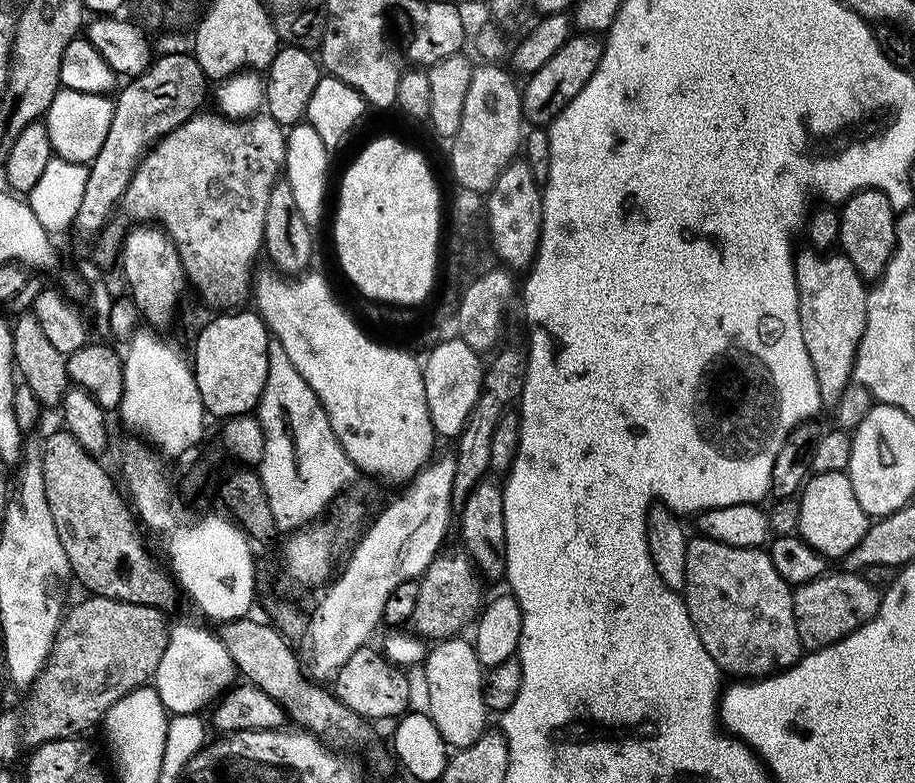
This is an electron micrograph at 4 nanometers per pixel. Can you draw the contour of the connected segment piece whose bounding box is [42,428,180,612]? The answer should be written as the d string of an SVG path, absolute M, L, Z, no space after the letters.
M63 428L57 429L57 432L52 432L48 437L43 437L44 457L42 458L42 486L46 486L46 503L50 506L50 518L54 518L54 530L58 530L58 538L61 539L62 550L66 553L67 561L70 562L72 576L74 580L78 580L91 595L116 599L138 605L150 605L157 607L160 611L170 612L178 602L178 594L180 595L179 587L173 580L173 577L158 564L157 560L146 550L143 540L138 534L135 518L131 505L127 502L125 495L121 489L115 486L111 476L102 468L102 463L97 457L91 456L88 451L84 450L79 445L78 440L72 434Z

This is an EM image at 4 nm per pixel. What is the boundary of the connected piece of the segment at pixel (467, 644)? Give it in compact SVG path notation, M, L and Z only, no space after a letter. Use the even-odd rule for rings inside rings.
M453 638L433 643L427 649L427 655L422 663L424 684L428 687L428 705L426 705L426 711L434 722L434 726L438 726L438 734L442 734L442 738L448 743L449 749L452 750L465 748L474 742L478 742L480 735L486 731L487 724L484 723L490 719L490 713L484 707L484 699L482 698L485 669L481 667L478 654L473 648L473 641L468 638L464 639Z

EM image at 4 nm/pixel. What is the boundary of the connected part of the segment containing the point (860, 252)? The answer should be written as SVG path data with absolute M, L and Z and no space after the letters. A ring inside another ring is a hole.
M867 188L861 192L855 192L849 200L843 201L839 209L840 214L840 243L843 255L854 262L854 270L865 282L875 282L886 270L886 266L892 257L892 251L896 249L896 218L897 213L890 206L890 198L882 194L877 188Z

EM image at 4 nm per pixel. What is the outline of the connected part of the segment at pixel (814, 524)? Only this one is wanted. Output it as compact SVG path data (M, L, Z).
M847 471L809 475L808 483L798 493L798 499L798 534L824 557L842 558L850 550L854 550L858 542L862 542L862 534L866 534L870 517L864 513L862 506L858 506L858 498Z

